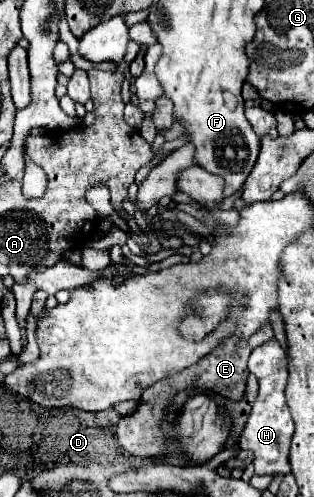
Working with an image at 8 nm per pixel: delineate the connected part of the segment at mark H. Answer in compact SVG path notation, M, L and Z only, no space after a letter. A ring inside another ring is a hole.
M268 341L260 347L256 347L248 359L248 369L258 377L258 397L252 405L252 413L248 417L248 423L240 435L240 449L250 449L254 453L254 473L256 475L268 475L268 473L282 473L286 475L290 471L288 463L288 449L290 439L294 433L294 421L290 417L284 389L288 383L288 357L286 351L280 347L278 341Z

